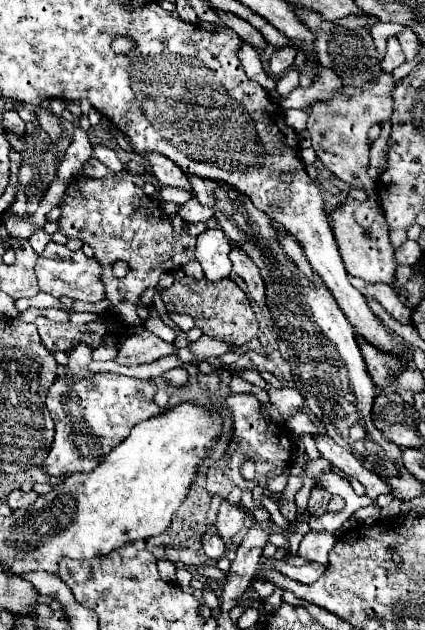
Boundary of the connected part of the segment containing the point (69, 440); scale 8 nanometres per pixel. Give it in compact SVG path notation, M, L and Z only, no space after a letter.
M85 341L73 345L67 353L69 377L57 377L47 393L47 409L55 421L55 439L45 461L45 471L49 475L71 475L75 471L93 471L105 455L119 445L129 431L149 419L159 415L163 409L155 403L155 387L143 383L141 379L131 379L125 375L108 373L108 380L101 380L87 369L91 361L93 347Z

